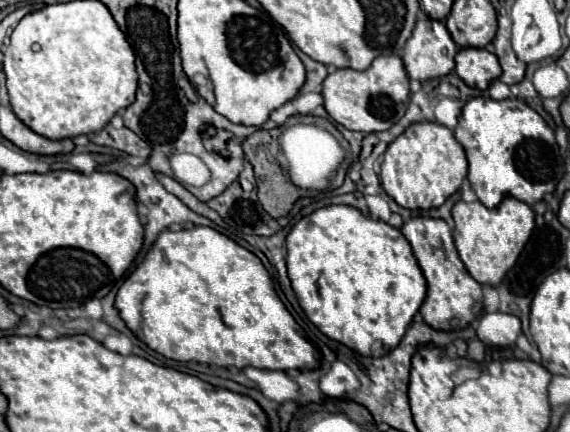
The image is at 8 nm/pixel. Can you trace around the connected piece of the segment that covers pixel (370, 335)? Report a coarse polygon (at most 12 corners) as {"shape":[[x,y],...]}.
{"shape":[[349,205],[287,235],[299,305],[363,357],[399,345],[425,277]]}

